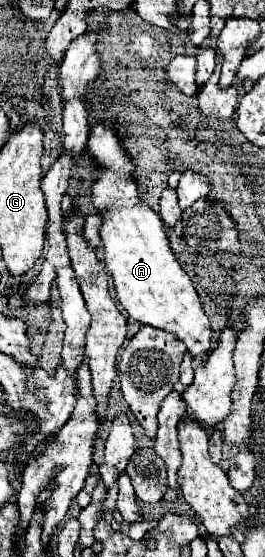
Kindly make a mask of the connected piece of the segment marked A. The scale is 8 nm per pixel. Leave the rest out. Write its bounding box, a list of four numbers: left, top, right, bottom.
[89,122,211,358]

